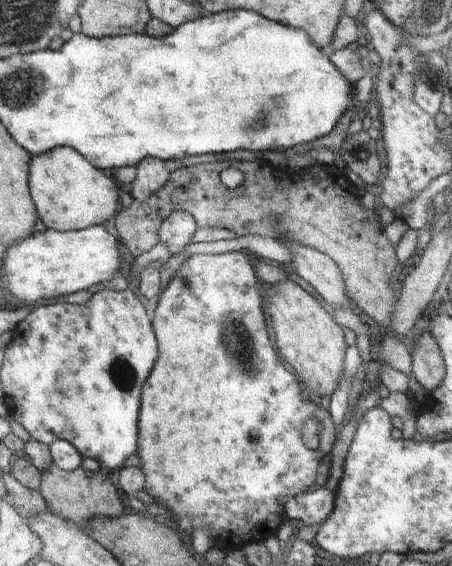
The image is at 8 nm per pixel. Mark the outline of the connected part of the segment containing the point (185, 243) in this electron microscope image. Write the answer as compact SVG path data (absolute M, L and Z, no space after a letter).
M186 211L174 212L173 216L167 217L167 221L163 221L159 243L167 247L173 255L183 253L192 244L191 239L197 228L192 215Z

